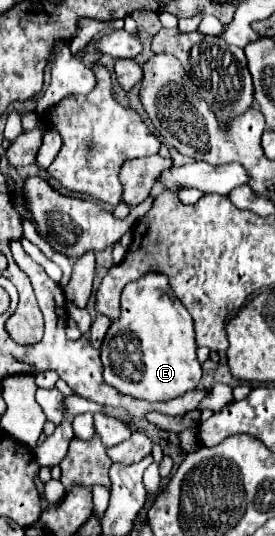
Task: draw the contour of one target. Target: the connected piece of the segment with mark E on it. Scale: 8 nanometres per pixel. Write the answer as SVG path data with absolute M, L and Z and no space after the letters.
M146 273L124 287L122 315L110 325L100 351L104 381L124 395L150 403L180 397L196 389L202 377L202 367L196 359L192 317L180 299L174 297L164 273Z

